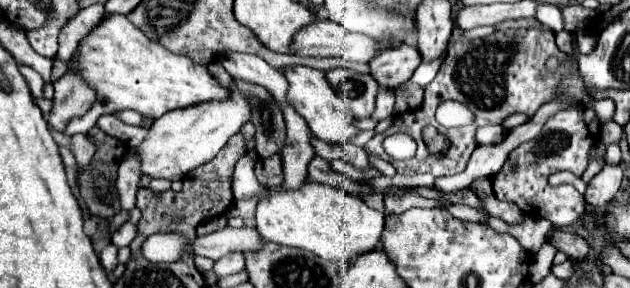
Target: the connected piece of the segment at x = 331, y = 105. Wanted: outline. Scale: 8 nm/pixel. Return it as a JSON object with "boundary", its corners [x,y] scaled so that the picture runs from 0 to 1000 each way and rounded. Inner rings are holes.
{"boundary":[[[463,229],[463,236],[451,243],[451,264],[460,292],[457,347],[463,354],[470,389],[479,396],[479,410],[489,424],[489,438],[502,479],[508,479],[521,500],[552,500],[556,479],[571,458],[562,438],[565,410],[562,410],[559,382],[552,382],[552,368],[546,368],[546,354],[527,313],[527,299],[521,292],[511,243],[489,236],[489,229]]]}

